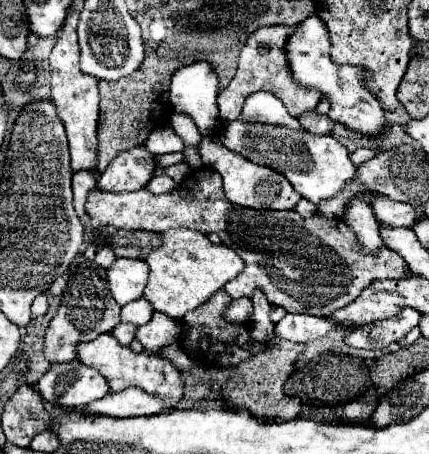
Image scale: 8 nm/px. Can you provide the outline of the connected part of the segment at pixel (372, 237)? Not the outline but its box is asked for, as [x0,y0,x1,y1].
[343,192,385,254]

